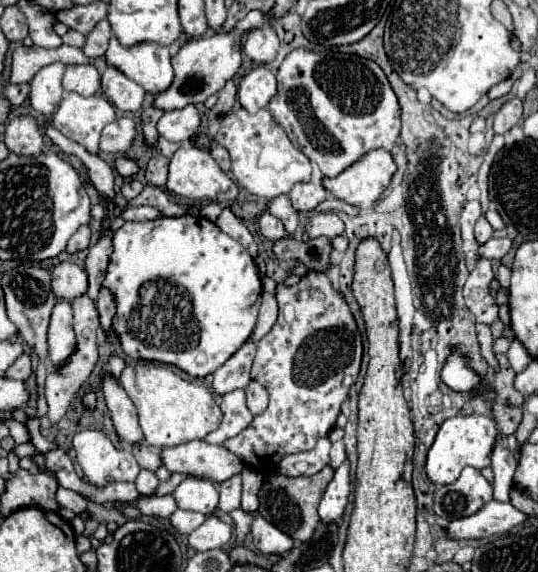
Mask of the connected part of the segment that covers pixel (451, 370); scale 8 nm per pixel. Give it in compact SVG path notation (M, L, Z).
M452 354L446 360L446 366L442 368L442 380L452 390L458 390L458 392L476 390L476 388L482 386L482 380L468 368L466 360L462 356L458 356L458 354Z

